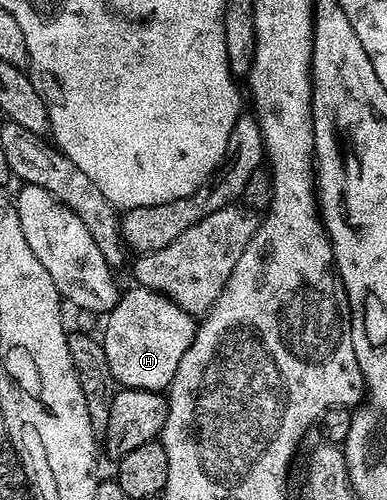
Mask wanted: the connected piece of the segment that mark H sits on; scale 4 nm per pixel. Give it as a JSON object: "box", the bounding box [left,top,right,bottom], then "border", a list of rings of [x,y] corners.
{"box":[101,286,196,392],"border":[[[132,286],[121,295],[119,304],[105,317],[101,346],[117,385],[130,389],[162,392],[171,385],[174,372],[196,335],[195,317],[168,297],[144,286]]]}

